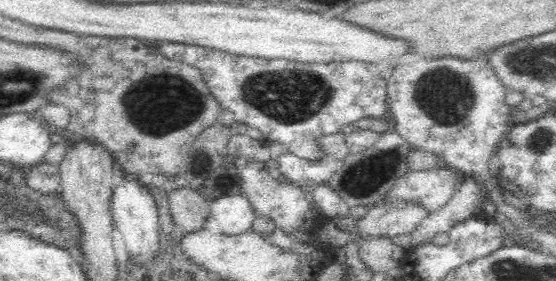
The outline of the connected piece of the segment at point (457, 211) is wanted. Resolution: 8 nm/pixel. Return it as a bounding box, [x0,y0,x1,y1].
[410,176,482,248]

